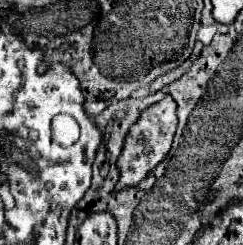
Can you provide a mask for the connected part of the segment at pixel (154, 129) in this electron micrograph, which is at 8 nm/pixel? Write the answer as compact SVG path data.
M166 96L162 102L146 108L140 116L140 120L132 126L132 132L128 134L128 140L124 144L124 150L120 154L118 160L118 168L120 168L120 188L128 188L128 186L136 186L140 180L144 180L144 176L148 176L148 172L152 168L156 168L168 154L170 146L172 146L172 138L178 126L178 118L176 118L176 102L172 96Z

